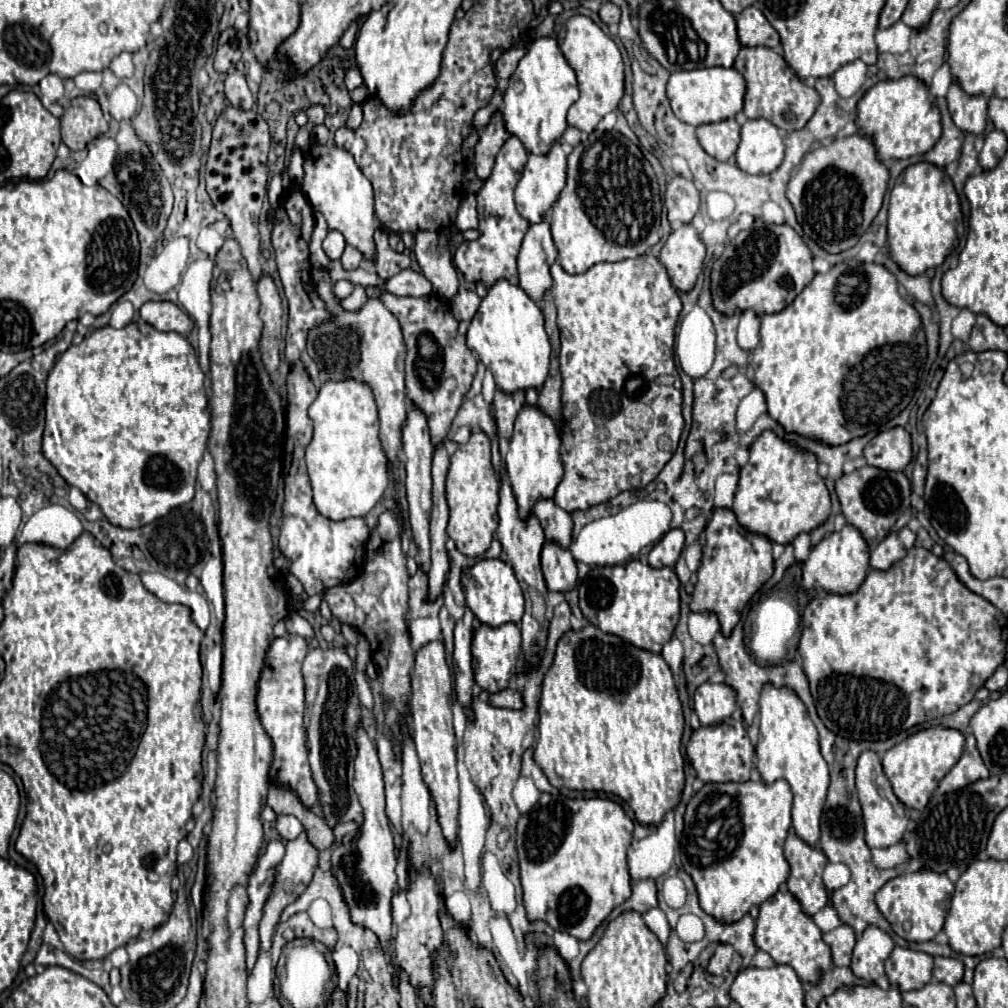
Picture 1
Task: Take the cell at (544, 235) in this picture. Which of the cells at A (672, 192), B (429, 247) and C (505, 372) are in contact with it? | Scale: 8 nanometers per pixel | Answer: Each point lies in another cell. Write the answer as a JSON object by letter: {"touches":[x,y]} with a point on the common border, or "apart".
{"A":"apart","B":"apart","C":{"touches":[526,294]}}

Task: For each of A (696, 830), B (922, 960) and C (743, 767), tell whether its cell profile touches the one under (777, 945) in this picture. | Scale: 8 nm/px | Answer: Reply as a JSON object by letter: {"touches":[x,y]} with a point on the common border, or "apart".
{"A":{"touches":[771,895]},"B":"apart","C":"apart"}

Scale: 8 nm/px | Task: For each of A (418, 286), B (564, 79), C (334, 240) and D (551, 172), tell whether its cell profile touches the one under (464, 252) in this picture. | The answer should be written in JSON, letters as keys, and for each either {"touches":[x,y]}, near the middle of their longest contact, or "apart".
{"A":"apart","B":{"touches":[520,143]},"C":"apart","D":{"touches":[513,194]}}

